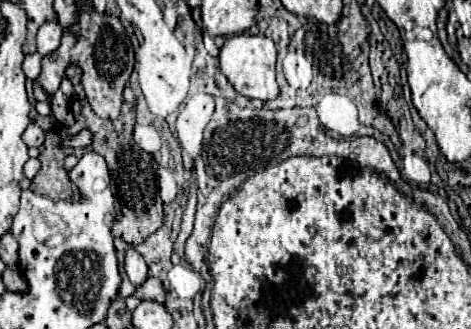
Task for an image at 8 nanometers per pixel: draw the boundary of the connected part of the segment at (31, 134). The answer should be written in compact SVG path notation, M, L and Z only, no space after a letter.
M30 123L26 127L26 145L28 147L40 147L42 143L44 143L44 131L36 123Z

